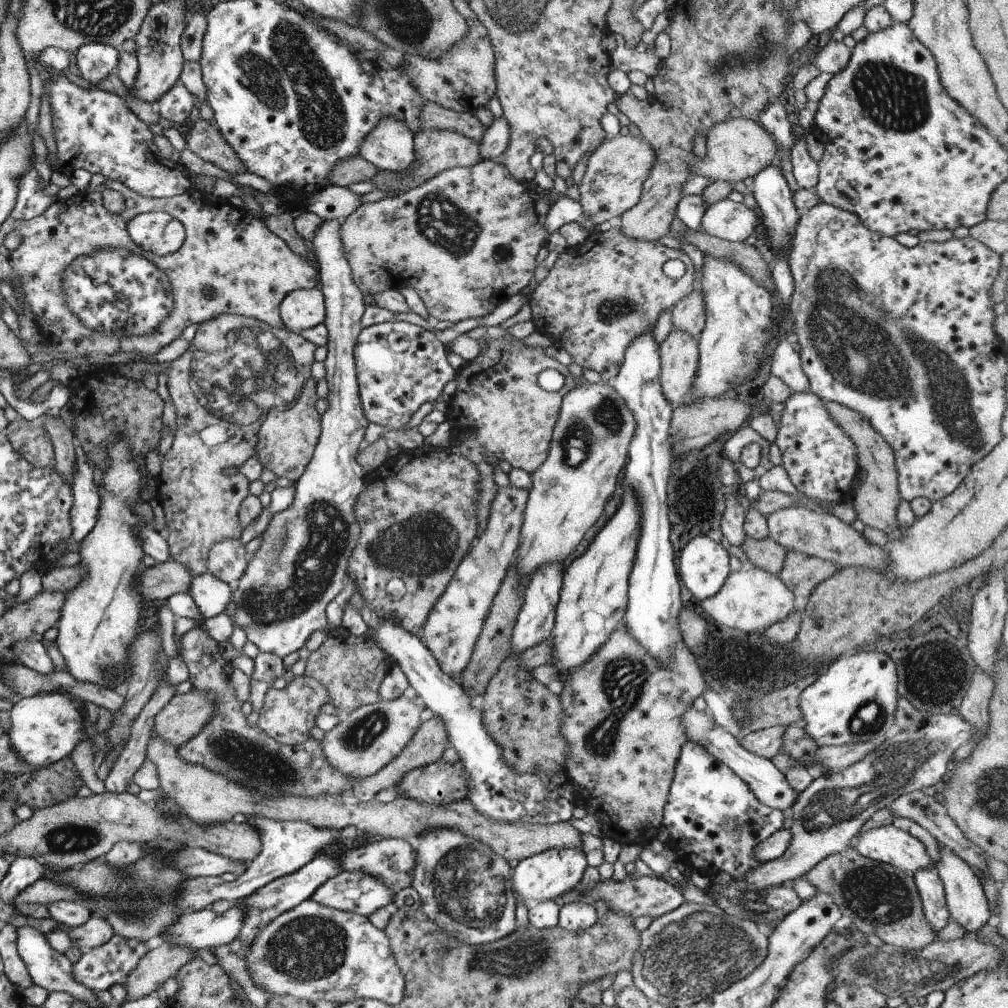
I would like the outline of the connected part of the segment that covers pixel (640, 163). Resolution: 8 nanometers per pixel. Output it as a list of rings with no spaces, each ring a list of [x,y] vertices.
[[[626,131],[619,132],[613,137],[607,137],[588,156],[587,164],[579,191],[579,206],[583,216],[591,224],[601,224],[605,220],[615,222],[622,212],[629,210],[639,202],[643,182],[647,180],[649,170],[655,164],[655,152],[645,138],[635,137]]]

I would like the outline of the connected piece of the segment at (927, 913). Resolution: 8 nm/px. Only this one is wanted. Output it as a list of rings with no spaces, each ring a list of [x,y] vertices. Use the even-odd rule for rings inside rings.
[[[934,869],[917,870],[912,876],[922,904],[923,918],[937,934],[947,925],[947,919],[950,917],[944,900],[941,880]]]

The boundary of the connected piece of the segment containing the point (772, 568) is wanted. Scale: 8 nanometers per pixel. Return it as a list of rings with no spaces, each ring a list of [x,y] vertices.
[[[768,536],[761,540],[746,537],[740,548],[750,567],[760,568],[773,575],[777,575],[781,570],[786,549]]]

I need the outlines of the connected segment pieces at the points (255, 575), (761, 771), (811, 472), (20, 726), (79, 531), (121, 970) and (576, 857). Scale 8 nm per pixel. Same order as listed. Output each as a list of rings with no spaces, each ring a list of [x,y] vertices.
[[[324,220],[315,230],[315,236],[311,240],[313,245],[311,258],[318,272],[319,286],[324,298],[323,323],[327,331],[326,357],[323,364],[328,406],[320,416],[320,435],[311,460],[303,469],[301,476],[293,482],[294,495],[289,508],[272,514],[261,536],[261,544],[257,552],[251,556],[251,560],[246,562],[245,570],[237,581],[237,588],[232,590],[230,596],[235,602],[235,612],[233,612],[235,626],[243,630],[246,640],[255,644],[259,653],[274,654],[277,658],[297,652],[314,630],[324,633],[328,631],[325,606],[341,592],[347,579],[347,560],[359,540],[359,524],[353,516],[353,504],[359,492],[362,491],[363,475],[366,471],[355,462],[354,456],[359,442],[363,440],[363,433],[368,422],[363,416],[360,405],[353,348],[361,332],[359,318],[363,314],[364,298],[351,280],[351,269],[345,262],[343,246],[339,240],[341,221]]]
[[[691,707],[687,708],[681,714],[681,728],[685,732],[686,740],[699,744],[705,752],[709,752],[713,758],[717,758],[719,762],[723,762],[725,766],[728,766],[747,784],[753,796],[761,804],[777,809],[784,814],[787,814],[791,806],[795,804],[798,793],[787,784],[784,774],[775,768],[770,759],[747,752],[735,737],[713,722],[713,717],[707,709],[699,712],[699,710],[693,710]]]
[[[792,392],[783,402],[775,446],[781,453],[781,466],[791,484],[801,494],[817,502],[843,502],[849,499],[857,475],[857,448],[845,432],[831,420],[818,396],[811,392]]]
[[[53,691],[42,695],[20,698],[13,701],[9,710],[11,728],[7,734],[11,748],[17,752],[17,758],[27,762],[36,770],[69,756],[79,744],[90,740],[95,734],[93,724],[84,713],[84,702],[68,693]]]
[[[72,435],[75,464],[73,464],[73,476],[71,476],[71,496],[73,504],[69,510],[69,526],[71,536],[69,541],[79,542],[85,538],[85,534],[93,528],[93,522],[97,520],[97,508],[99,508],[99,494],[91,479],[91,467],[86,463],[86,456]]]
[[[113,933],[113,936],[88,951],[82,951],[82,955],[77,962],[73,963],[73,980],[83,984],[87,990],[93,990],[95,993],[99,990],[109,990],[112,985],[123,984],[129,972],[137,966],[137,962],[149,952],[145,942],[133,940],[133,938],[123,938],[121,934]]]
[[[551,848],[551,850],[524,858],[518,862],[515,868],[510,870],[515,898],[523,904],[527,900],[555,900],[557,896],[561,896],[578,884],[583,870],[587,867],[582,848],[559,848],[559,850]]]

